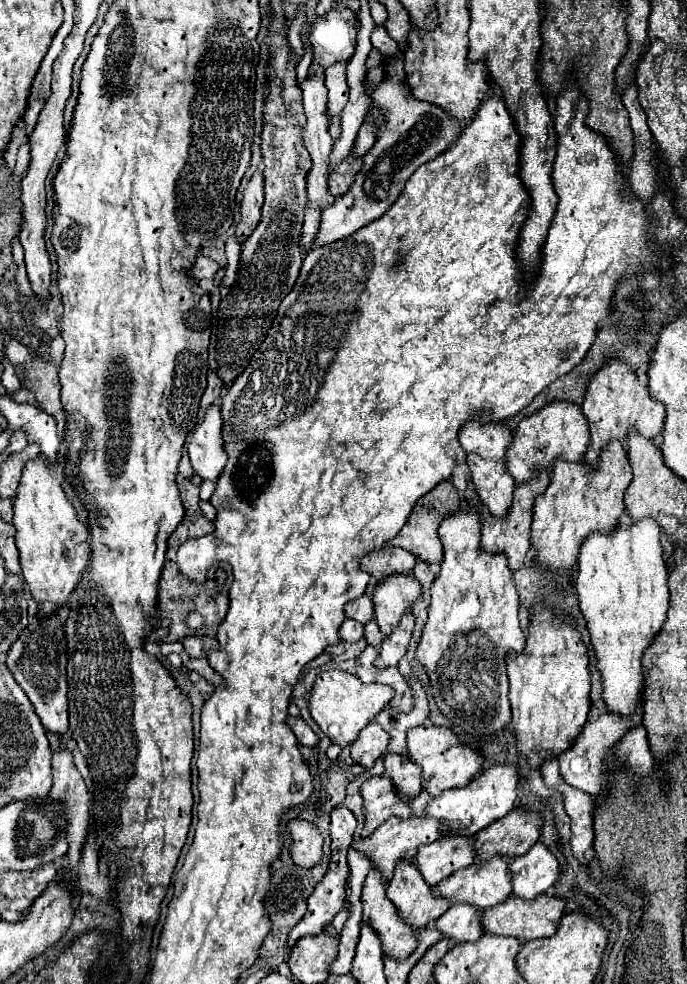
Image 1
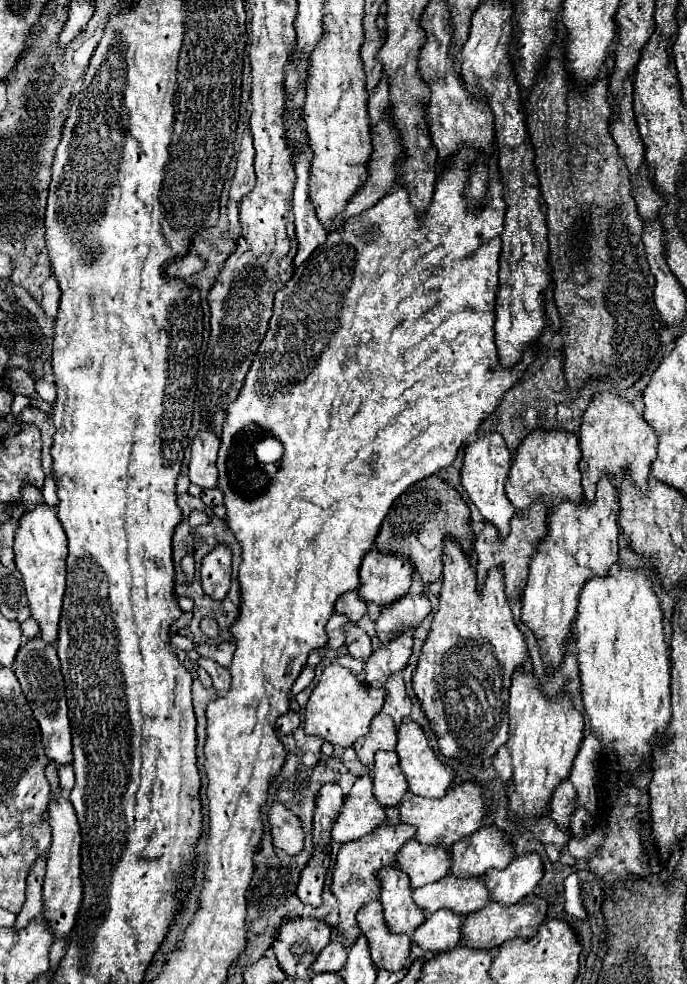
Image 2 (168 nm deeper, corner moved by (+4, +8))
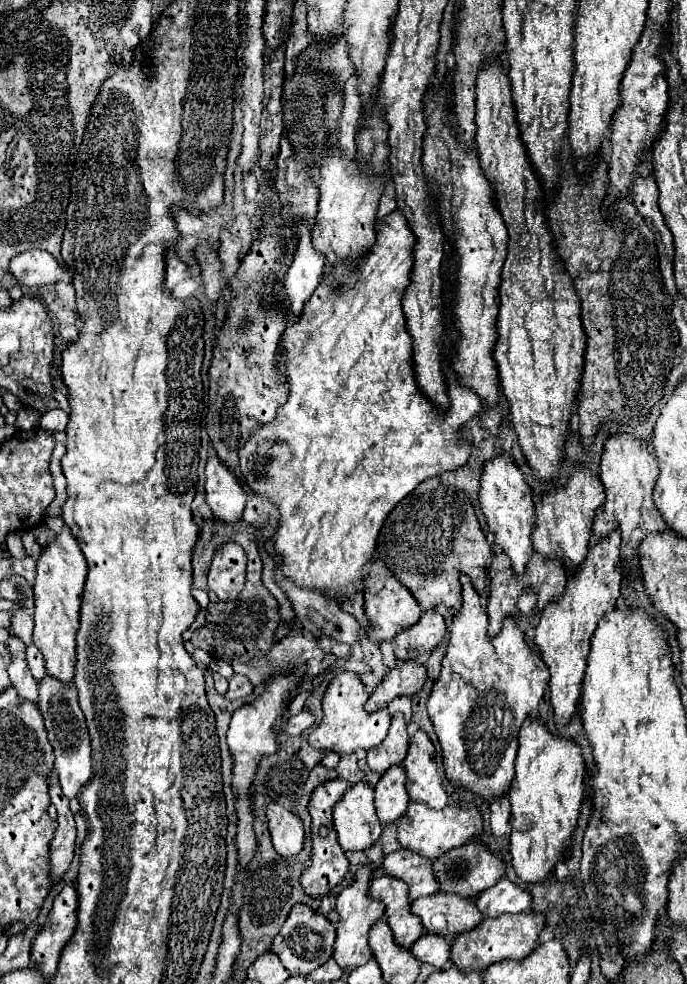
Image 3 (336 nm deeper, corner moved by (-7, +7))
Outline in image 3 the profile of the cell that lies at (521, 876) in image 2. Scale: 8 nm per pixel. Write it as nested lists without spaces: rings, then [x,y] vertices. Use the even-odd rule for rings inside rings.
[[[502,877],[494,887],[486,889],[474,899],[476,907],[486,917],[498,917],[502,913],[524,913],[532,905],[532,897],[528,891],[510,883]]]

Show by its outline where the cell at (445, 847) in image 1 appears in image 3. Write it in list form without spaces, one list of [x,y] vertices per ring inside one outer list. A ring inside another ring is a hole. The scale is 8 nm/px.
[[[398,849],[394,853],[388,853],[380,869],[384,875],[400,879],[410,887],[410,901],[438,891],[438,883],[432,873],[432,861],[412,851]]]

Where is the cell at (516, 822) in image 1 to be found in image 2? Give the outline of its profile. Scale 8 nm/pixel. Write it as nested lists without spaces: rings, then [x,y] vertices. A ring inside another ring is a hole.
[[[483,826],[451,846],[451,872],[461,878],[483,876],[489,868],[505,868],[513,858],[513,842],[497,826]]]

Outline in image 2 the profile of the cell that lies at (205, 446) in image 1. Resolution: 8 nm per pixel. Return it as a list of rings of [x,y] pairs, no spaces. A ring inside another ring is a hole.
[[[213,430],[197,432],[191,444],[191,462],[189,462],[189,478],[193,484],[201,488],[215,488],[217,484],[217,450],[219,450],[219,436]]]

